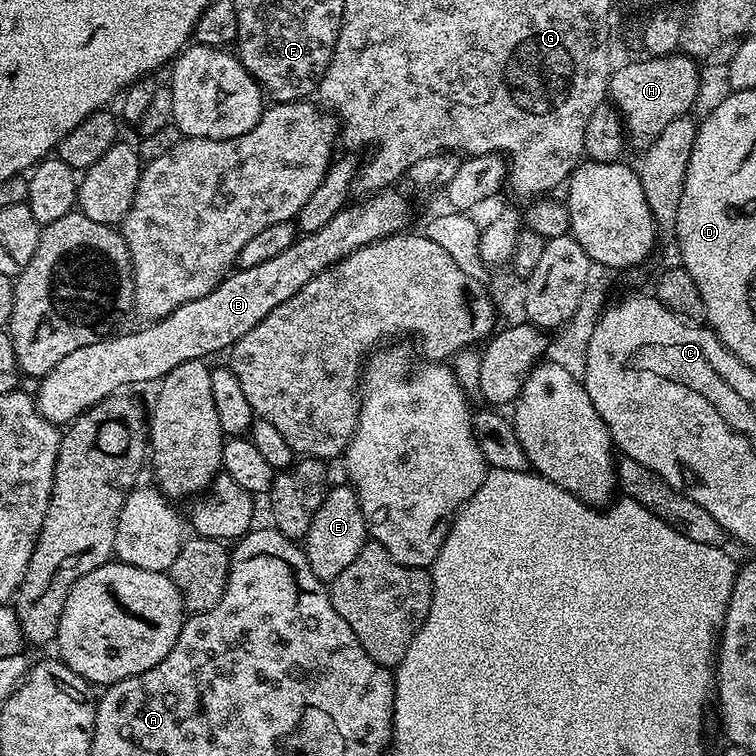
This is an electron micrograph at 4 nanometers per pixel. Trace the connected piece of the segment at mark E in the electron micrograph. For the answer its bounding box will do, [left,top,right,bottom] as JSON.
[302,483,368,582]

